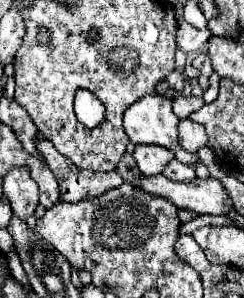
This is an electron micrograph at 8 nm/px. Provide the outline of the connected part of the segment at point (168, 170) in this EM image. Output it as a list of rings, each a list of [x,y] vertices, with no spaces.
[[[173,159],[173,161],[165,167],[163,175],[169,177],[169,179],[173,179],[173,181],[191,181],[191,179],[195,179],[195,169],[189,167],[189,165],[179,163],[177,159]]]

